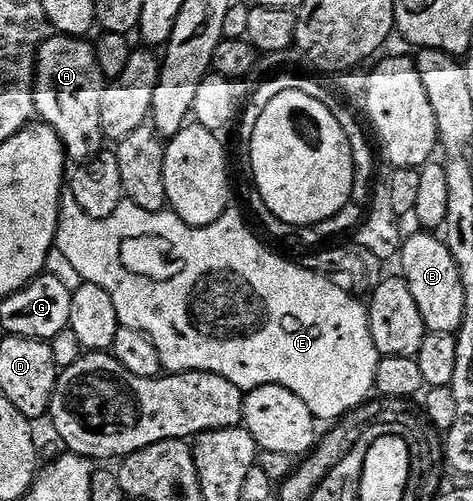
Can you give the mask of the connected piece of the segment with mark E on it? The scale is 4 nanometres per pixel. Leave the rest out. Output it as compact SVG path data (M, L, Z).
M70 194L63 195L58 205L58 230L54 234L56 252L70 263L70 268L85 283L95 284L108 290L108 298L112 298L112 306L116 306L116 318L119 324L132 326L132 330L141 330L156 346L156 354L160 354L160 362L167 373L172 372L211 372L221 376L229 376L231 382L243 390L249 390L261 384L279 384L292 394L296 394L308 406L308 410L319 421L333 421L341 418L351 408L358 407L371 395L374 386L374 375L378 365L379 354L372 342L370 333L370 317L368 308L359 297L340 290L326 276L303 268L301 263L285 260L277 256L270 248L265 248L254 237L252 229L246 225L246 220L234 209L227 206L212 222L207 224L186 224L172 210L149 212L140 210L140 206L129 202L123 203L107 217L93 219L84 212Z

